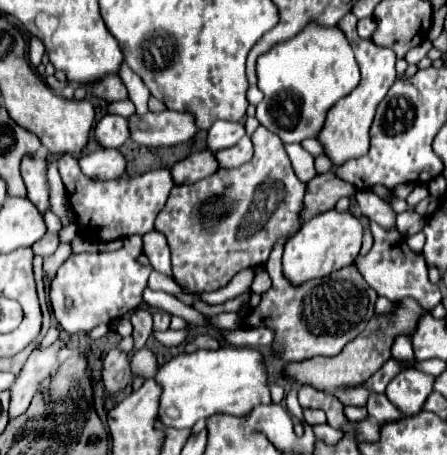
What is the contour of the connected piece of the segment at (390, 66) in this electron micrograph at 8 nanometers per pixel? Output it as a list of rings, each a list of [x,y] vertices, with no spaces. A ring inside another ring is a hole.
[[[348,12],[348,16],[344,16],[338,22],[338,28],[344,32],[344,36],[350,40],[350,44],[354,48],[356,60],[360,64],[362,78],[360,78],[360,84],[348,96],[338,100],[328,110],[324,126],[318,134],[318,142],[324,146],[324,154],[326,154],[326,158],[330,158],[330,162],[334,166],[342,166],[344,160],[350,160],[350,158],[356,158],[356,156],[362,156],[362,154],[368,152],[368,148],[370,148],[370,126],[372,126],[372,120],[374,120],[374,114],[376,114],[376,106],[386,96],[388,88],[396,80],[396,70],[394,70],[396,56],[394,56],[394,52],[390,48],[376,46],[370,40],[362,40],[356,34],[356,20],[358,18],[352,12]]]

